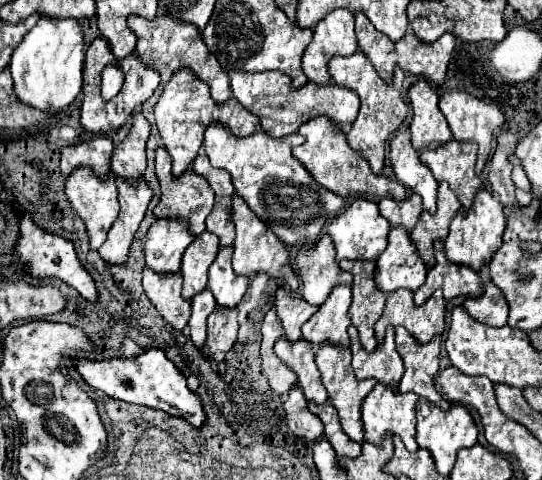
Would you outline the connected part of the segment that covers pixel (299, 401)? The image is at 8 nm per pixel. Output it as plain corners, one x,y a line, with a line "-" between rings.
295,385
289,389
289,395
287,395
287,401
283,403
283,407
287,413
287,425
297,437
303,437
309,443
315,441
317,437
321,437
321,433
323,433
321,419
307,409
307,399
303,397
301,387

